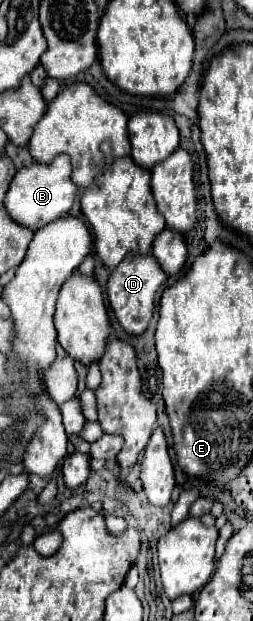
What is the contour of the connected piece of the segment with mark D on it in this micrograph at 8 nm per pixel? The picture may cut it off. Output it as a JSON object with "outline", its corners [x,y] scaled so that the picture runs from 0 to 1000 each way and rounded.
{"outline":[[[577,409],[577,412],[506,412],[506,419],[482,419],[435,441],[427,448],[427,480],[435,480],[435,493],[474,519],[474,525],[522,538],[522,541],[553,541],[609,506],[609,483],[617,483],[617,470],[640,461],[640,454],[656,451],[656,441],[640,438],[640,432],[617,425],[617,415]]]}

